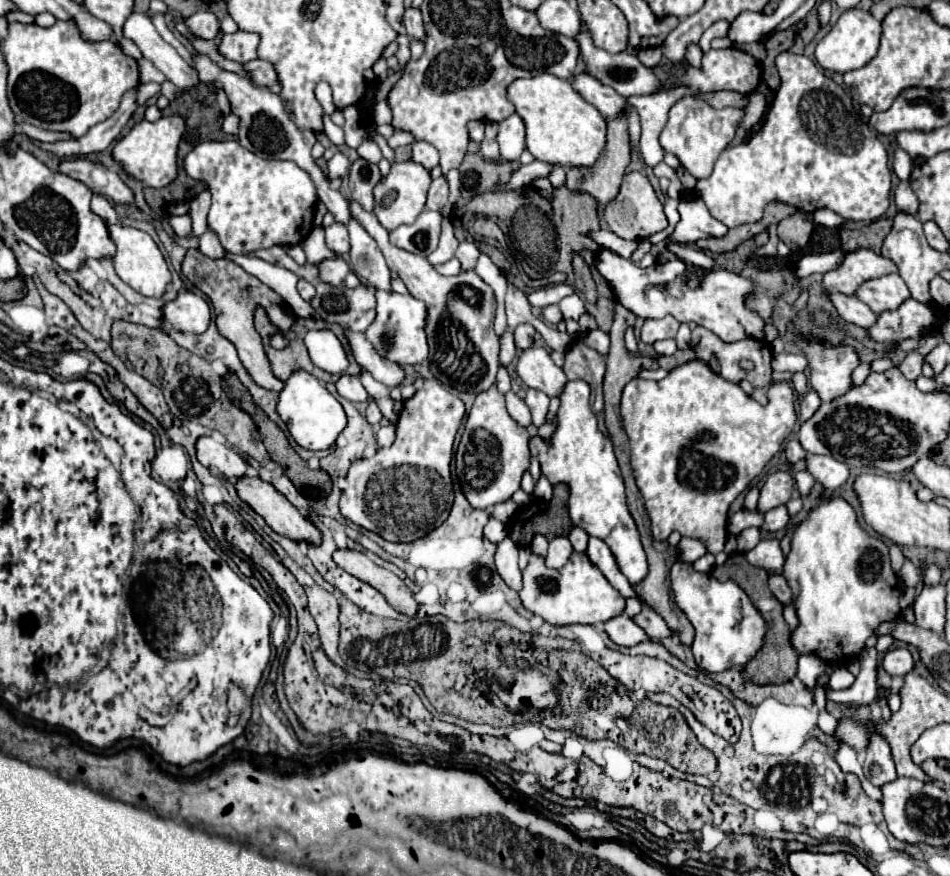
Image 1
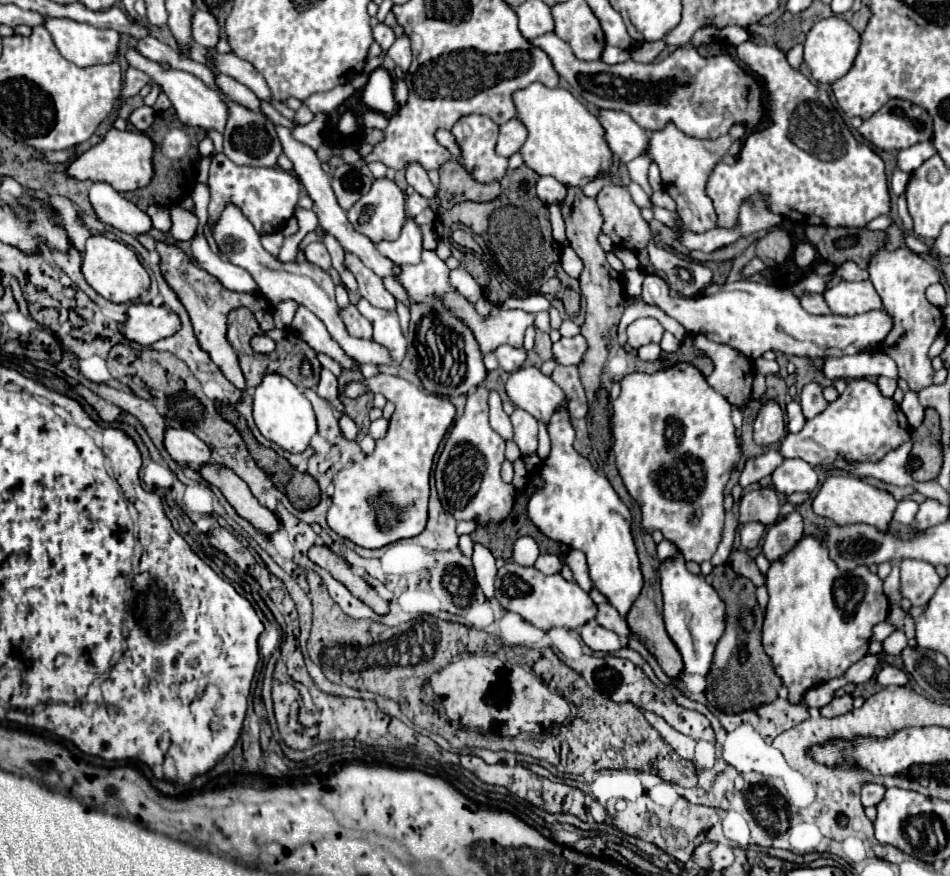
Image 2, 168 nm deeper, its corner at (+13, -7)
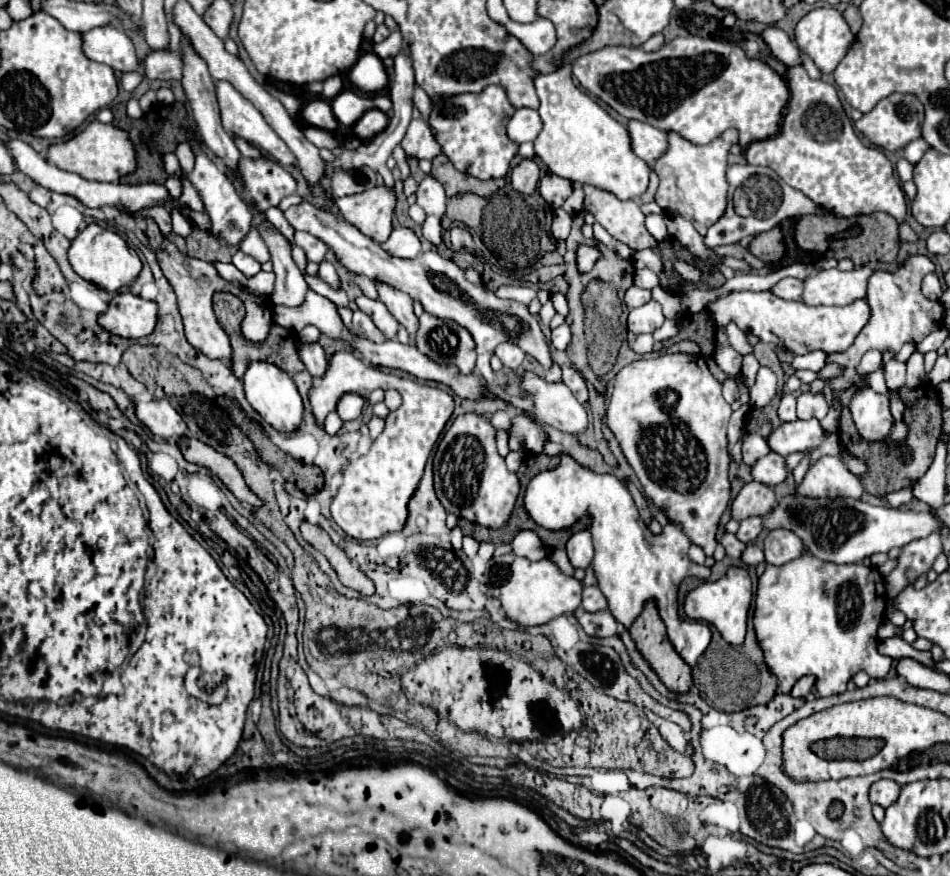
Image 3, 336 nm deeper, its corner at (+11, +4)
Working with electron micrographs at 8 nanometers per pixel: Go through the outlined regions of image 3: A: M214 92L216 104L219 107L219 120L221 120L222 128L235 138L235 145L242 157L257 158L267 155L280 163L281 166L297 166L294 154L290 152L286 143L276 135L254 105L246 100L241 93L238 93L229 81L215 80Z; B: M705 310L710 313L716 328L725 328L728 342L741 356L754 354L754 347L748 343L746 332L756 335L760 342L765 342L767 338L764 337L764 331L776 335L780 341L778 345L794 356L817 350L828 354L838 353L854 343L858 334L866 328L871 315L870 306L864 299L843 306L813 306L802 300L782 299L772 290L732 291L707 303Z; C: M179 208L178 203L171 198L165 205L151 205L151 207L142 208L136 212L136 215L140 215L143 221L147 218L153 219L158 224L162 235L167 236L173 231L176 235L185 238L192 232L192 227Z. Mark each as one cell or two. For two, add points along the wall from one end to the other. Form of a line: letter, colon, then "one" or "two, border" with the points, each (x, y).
A: two, border (235, 138), (239, 136), (247, 140), (264, 154)
B: two, border (724, 327), (733, 321), (745, 332)
C: two, border (164, 205), (169, 214), (172, 230)

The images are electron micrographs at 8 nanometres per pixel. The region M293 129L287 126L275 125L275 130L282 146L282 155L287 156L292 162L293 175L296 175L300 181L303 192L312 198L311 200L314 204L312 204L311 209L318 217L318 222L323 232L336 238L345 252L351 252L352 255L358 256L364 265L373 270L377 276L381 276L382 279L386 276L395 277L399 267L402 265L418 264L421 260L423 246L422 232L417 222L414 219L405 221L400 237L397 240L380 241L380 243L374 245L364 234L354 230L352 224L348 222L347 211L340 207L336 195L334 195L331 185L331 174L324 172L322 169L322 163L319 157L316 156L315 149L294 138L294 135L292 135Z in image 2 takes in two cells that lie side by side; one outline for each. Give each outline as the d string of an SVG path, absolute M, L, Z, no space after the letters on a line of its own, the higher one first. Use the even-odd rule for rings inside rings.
M275 125L277 136L279 137L280 144L282 146L282 155L287 156L293 165L293 175L296 175L300 181L300 185L304 193L308 194L312 198L312 210L318 217L320 227L325 234L329 234L333 238L338 240L340 247L345 252L351 252L352 255L358 256L361 262L368 268L373 270L377 276L381 276L382 279L386 276L395 277L395 274L399 271L399 266L394 264L389 258L386 258L378 252L376 245L374 245L369 238L360 234L354 230L352 224L348 222L347 211L344 211L340 204L338 204L336 195L331 185L331 174L324 172L322 169L322 163L318 156L316 156L315 149L312 149L308 144L303 144L294 138L292 131L294 128L287 126Z
M414 219L405 221L400 237L393 241L380 241L378 252L397 266L418 264L423 252L422 232Z

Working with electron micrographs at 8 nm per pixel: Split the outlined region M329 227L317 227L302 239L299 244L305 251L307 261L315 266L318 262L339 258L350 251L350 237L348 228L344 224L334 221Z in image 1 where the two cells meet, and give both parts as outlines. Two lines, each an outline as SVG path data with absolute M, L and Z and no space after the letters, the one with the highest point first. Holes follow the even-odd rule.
M337 221L334 222L329 227L324 228L325 239L327 247L341 256L350 251L350 237L347 226L338 224Z
M322 227L311 230L311 233L305 239L302 239L299 244L301 244L301 248L305 251L307 261L315 266L318 266L318 262L339 258L340 256L327 247L324 228Z

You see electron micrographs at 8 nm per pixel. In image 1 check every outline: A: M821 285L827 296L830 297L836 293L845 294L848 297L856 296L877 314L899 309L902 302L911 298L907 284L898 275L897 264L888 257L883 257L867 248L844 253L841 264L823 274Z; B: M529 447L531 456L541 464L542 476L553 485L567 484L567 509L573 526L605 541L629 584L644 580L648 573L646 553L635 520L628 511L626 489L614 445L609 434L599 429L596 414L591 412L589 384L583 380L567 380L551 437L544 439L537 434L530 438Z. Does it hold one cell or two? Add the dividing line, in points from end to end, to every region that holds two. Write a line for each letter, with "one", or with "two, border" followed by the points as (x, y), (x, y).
A: two, border (897, 273), (892, 272), (865, 281), (856, 291), (856, 295)
B: one

